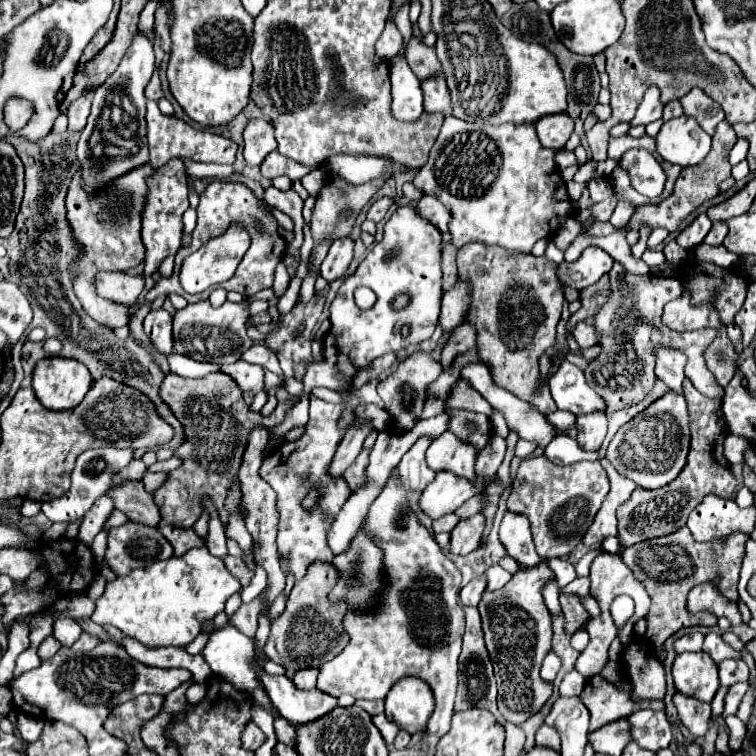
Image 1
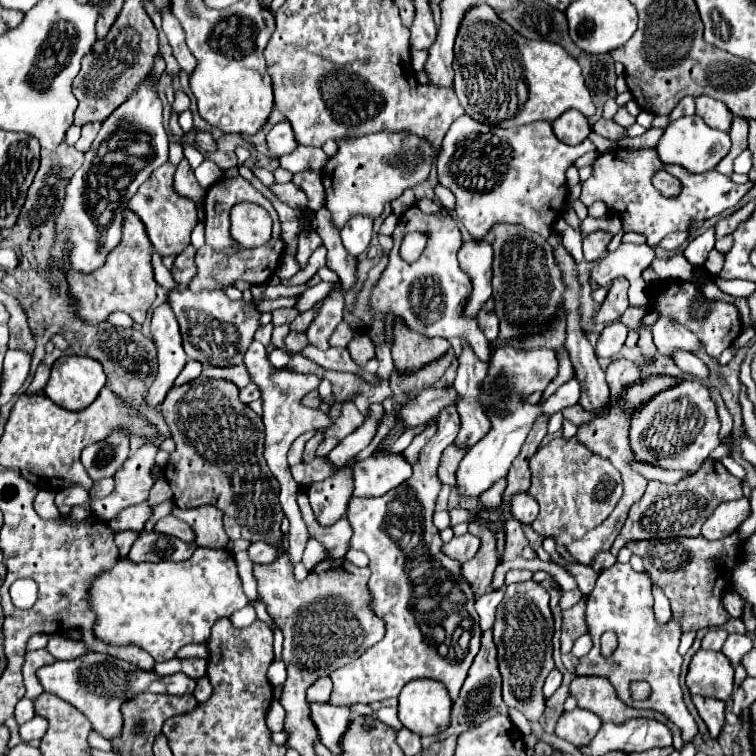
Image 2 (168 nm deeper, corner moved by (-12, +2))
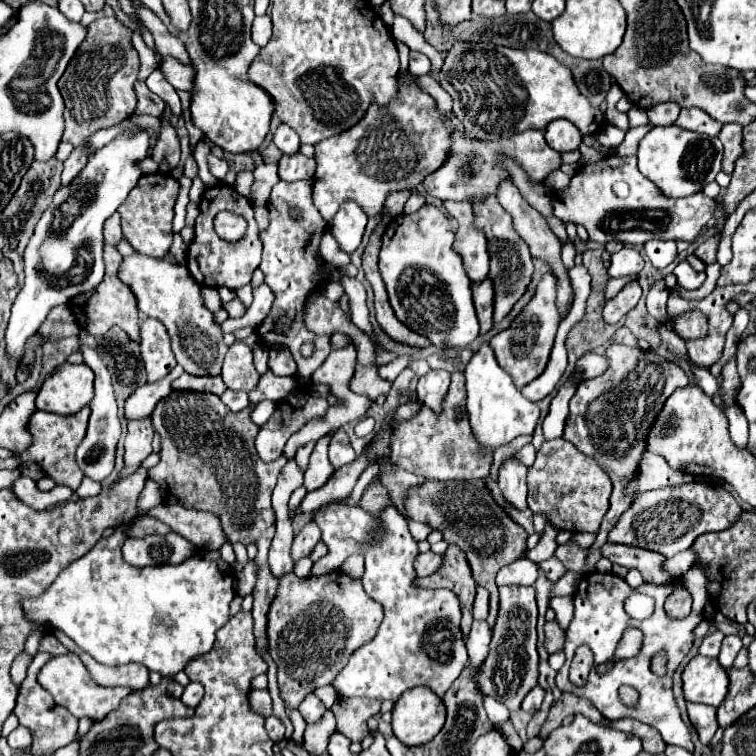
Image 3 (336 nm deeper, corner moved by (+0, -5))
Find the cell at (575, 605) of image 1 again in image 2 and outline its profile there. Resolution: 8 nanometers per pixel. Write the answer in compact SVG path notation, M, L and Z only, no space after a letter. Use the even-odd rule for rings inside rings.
M580 600L576 606L570 610L564 610L564 622L562 622L562 654L570 654L572 644L576 638L586 634L586 622L584 622L584 612L586 612L586 602Z

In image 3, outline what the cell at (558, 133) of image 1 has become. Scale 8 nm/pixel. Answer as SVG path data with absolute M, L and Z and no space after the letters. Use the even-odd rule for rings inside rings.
M556 119L548 123L544 133L546 133L546 143L554 151L566 153L580 147L580 131L576 129L574 123L568 123L568 119Z

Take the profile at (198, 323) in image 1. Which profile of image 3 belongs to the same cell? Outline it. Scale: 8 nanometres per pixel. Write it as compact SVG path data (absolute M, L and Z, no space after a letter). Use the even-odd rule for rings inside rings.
M134 253L132 257L124 259L120 267L120 279L132 287L138 309L144 311L148 317L164 323L172 339L172 351L176 355L176 361L184 367L186 373L220 375L228 345L224 345L224 333L214 321L214 315L204 305L200 285L192 279L186 267L180 267L166 259L152 259Z

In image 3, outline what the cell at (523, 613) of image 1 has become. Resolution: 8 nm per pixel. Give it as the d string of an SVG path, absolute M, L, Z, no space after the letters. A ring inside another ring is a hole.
M500 587L500 607L486 661L480 665L480 687L486 695L518 711L522 699L538 685L538 651L536 651L536 599L532 587Z

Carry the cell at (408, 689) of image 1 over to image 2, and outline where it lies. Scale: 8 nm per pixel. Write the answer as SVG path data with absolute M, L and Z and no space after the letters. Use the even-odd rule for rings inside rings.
M418 678L400 694L400 722L418 736L434 736L448 728L452 698L444 684L432 678Z

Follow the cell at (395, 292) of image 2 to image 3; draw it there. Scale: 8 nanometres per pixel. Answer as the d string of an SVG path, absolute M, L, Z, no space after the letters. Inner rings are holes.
M424 205L420 207L420 211L412 213L412 215L400 215L396 219L392 219L388 225L386 225L386 231L384 231L384 237L382 237L382 249L380 249L380 273L382 273L382 279L386 281L386 291L388 291L388 297L390 297L390 305L396 313L396 317L408 327L412 329L414 333L420 333L424 337L428 337L436 347L468 347L476 337L478 337L478 319L476 319L476 313L474 313L474 305L472 305L472 289L470 289L470 283L468 283L468 277L464 275L464 267L460 263L460 257L452 251L452 243L454 243L454 233L452 233L452 227L450 227L450 219L446 217L444 211L436 209L434 205Z

